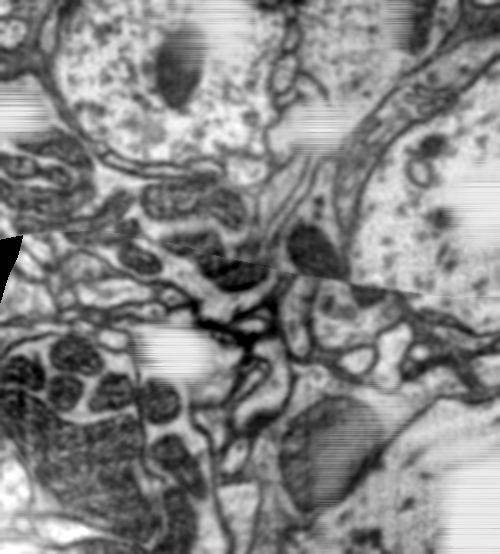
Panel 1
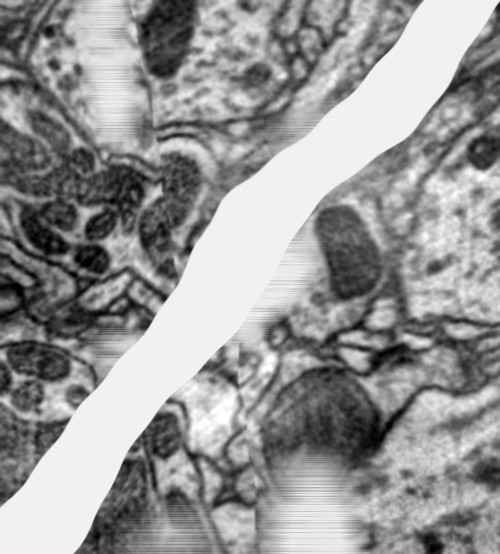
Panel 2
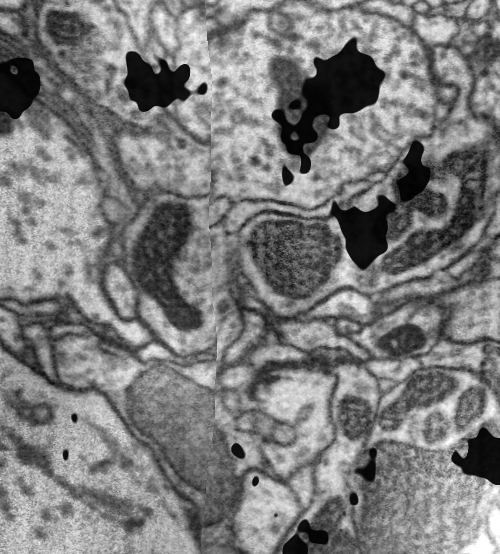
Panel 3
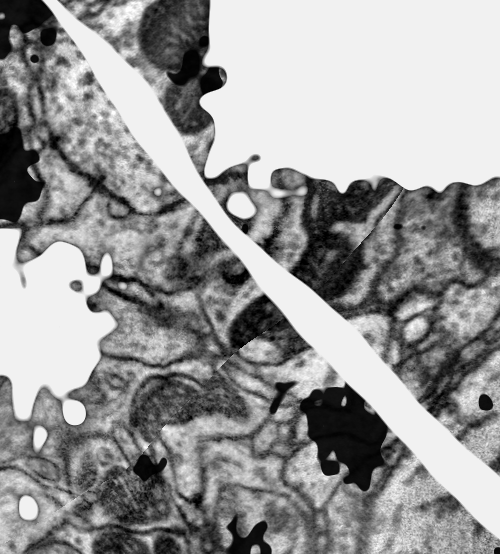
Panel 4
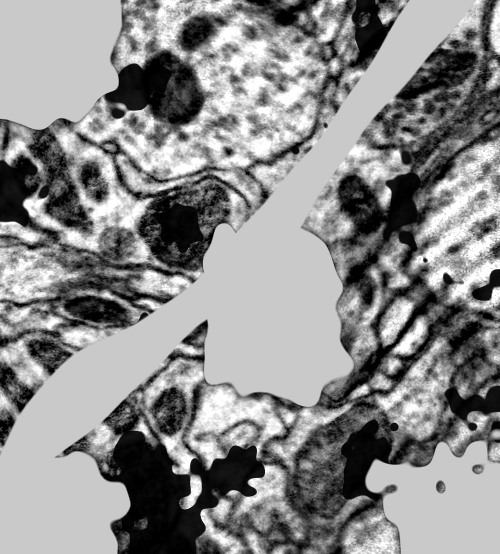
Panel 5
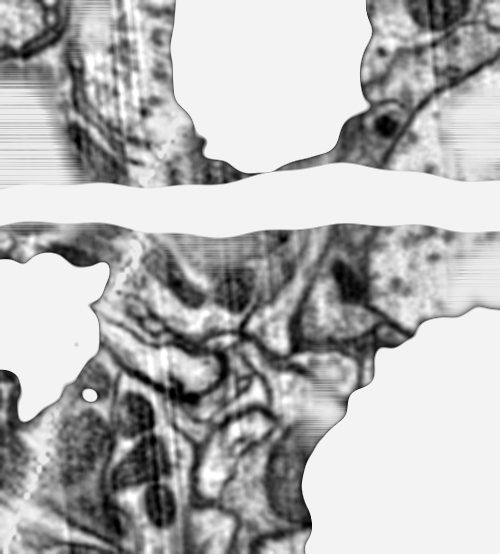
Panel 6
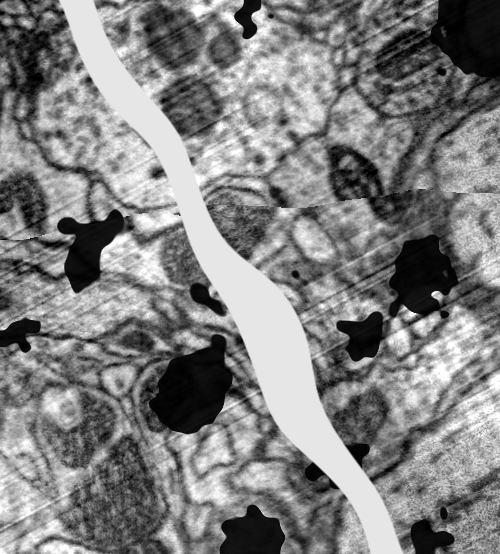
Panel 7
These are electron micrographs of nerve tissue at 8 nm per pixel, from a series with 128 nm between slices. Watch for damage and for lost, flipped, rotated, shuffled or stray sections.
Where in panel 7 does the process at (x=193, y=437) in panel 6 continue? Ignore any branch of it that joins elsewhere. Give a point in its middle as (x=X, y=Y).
(x=196, y=518)

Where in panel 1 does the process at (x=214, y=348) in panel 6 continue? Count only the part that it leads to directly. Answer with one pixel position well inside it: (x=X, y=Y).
(x=267, y=313)

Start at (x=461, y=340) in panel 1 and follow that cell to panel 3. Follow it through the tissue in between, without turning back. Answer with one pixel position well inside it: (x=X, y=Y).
(x=50, y=308)

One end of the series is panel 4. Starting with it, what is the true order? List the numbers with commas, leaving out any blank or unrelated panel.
4, 7, 5, 3, 2, 1, 6

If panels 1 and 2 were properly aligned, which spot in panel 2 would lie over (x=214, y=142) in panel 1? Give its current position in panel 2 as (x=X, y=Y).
(x=199, y=93)

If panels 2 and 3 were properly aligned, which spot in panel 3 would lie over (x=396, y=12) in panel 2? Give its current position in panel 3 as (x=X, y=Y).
(x=75, y=37)

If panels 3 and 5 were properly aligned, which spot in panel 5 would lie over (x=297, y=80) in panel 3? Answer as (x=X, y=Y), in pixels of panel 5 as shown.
(x=176, y=40)

